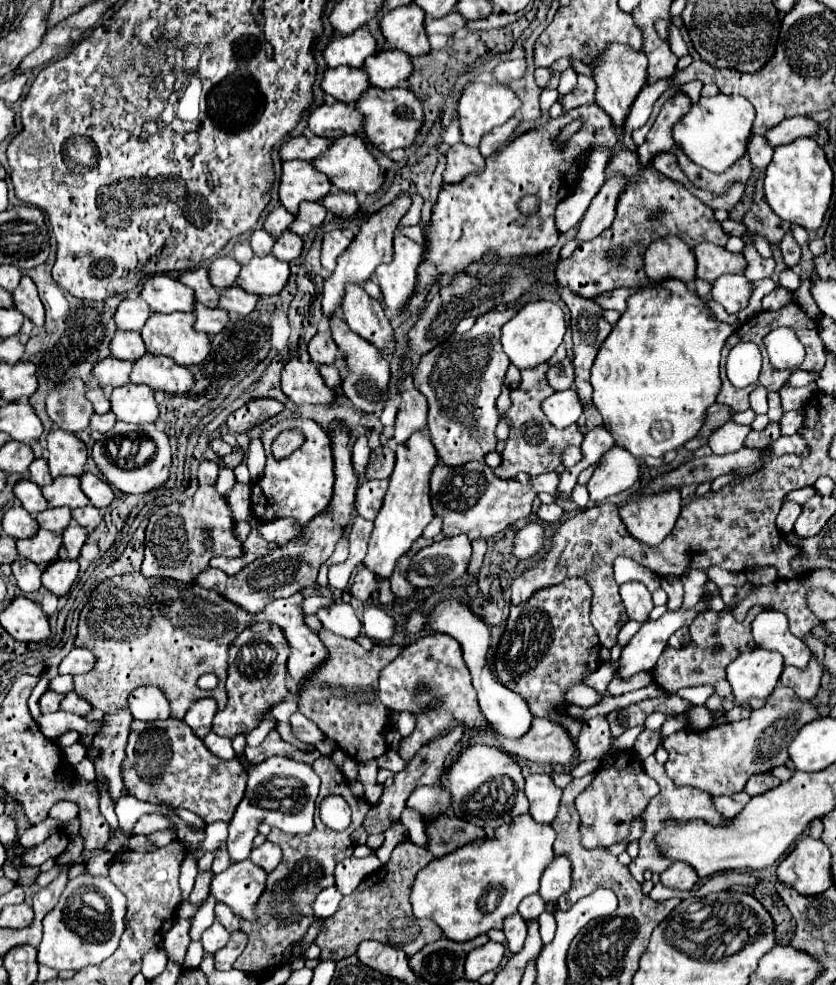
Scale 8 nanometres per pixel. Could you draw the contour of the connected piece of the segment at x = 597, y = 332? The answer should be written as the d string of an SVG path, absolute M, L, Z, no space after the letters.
M559 289L559 295L563 297L563 301L567 303L569 311L571 311L571 329L573 329L573 365L575 365L575 373L577 373L577 381L575 381L575 391L577 397L583 405L583 409L587 409L591 405L591 383L589 383L589 369L593 365L593 357L597 355L597 349L601 347L601 341L605 341L607 333L611 333L611 325L603 319L603 309L599 305L595 305L591 299L583 299L583 297L573 297L573 293L569 293L567 289Z

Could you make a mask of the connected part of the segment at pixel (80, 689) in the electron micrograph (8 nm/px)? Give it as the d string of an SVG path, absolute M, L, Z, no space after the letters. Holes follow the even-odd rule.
M141 573L109 577L91 591L87 605L79 613L75 647L89 649L97 661L91 671L75 675L73 685L79 697L105 713L101 729L93 735L93 745L103 751L95 769L107 777L113 799L123 791L121 763L125 759L125 745L131 727L131 711L127 707L131 689L147 683L161 687L169 697L171 715L177 719L185 717L189 705L197 697L217 697L219 709L223 709L229 645L243 629L261 621L275 623L283 629L291 649L287 669L295 683L305 681L309 669L321 665L327 657L327 649L303 623L301 601L303 595L295 593L289 599L271 601L261 613L253 615L213 589L203 589L195 583L185 585L173 579L147 579ZM203 673L217 675L219 683L215 689L205 691L195 685Z

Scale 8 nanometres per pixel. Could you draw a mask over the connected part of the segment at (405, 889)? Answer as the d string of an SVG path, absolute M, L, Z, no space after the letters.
M411 841L399 843L389 863L381 865L381 869L365 877L351 895L341 899L337 913L329 917L329 921L321 923L321 931L315 939L315 943L321 947L321 959L339 961L343 957L349 957L357 951L357 945L361 941L369 941L369 939L397 945L407 955L417 953L429 941L437 941L443 935L439 925L435 925L431 919L417 919L411 913L411 905L409 905L409 889L411 889L413 877L431 859L433 855L419 845Z

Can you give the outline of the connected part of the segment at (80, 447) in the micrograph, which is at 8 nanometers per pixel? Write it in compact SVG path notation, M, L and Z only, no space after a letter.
M53 429L47 435L47 451L45 451L51 477L57 475L73 475L79 477L85 471L87 449L81 439L73 433L65 433L63 429Z

